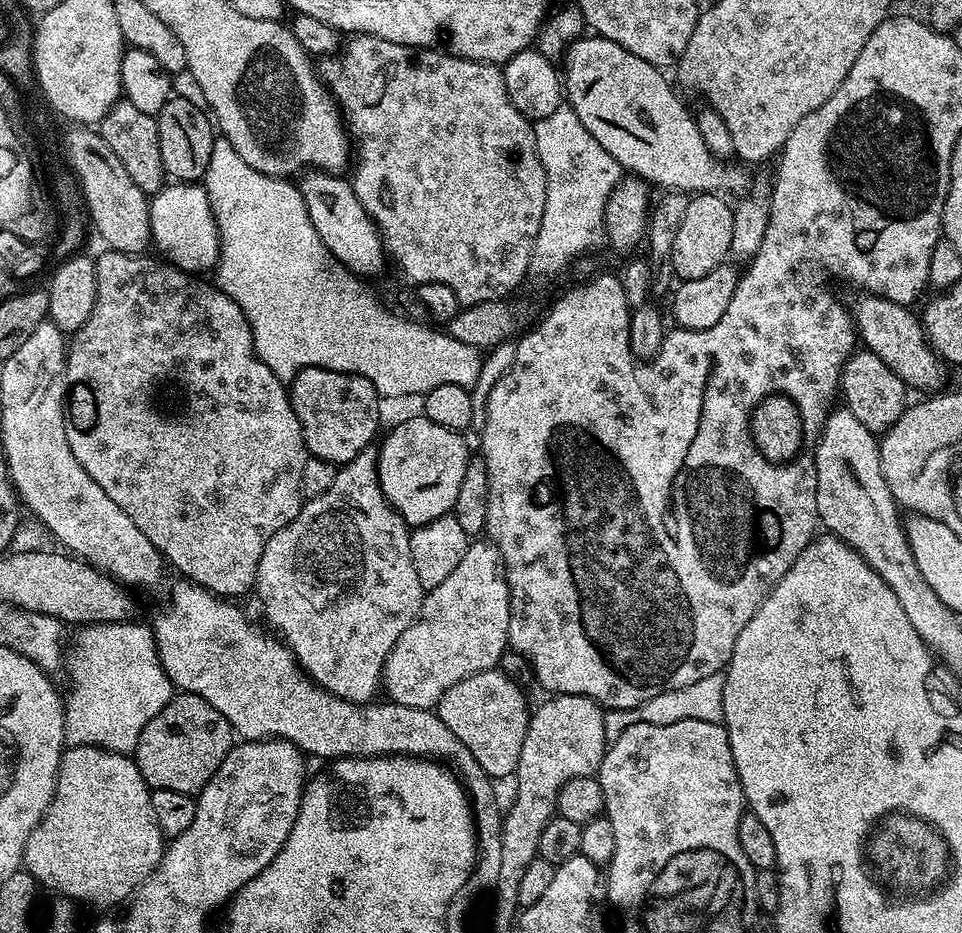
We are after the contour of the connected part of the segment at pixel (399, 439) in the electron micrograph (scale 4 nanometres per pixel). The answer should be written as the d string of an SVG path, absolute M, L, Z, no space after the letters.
M416 414L413 420L402 421L385 438L384 445L379 445L378 471L384 496L392 505L392 509L410 526L429 524L434 518L451 513L458 498L458 486L462 483L462 474L466 474L466 466L470 459L464 439L461 433L446 430L446 426L438 426L438 422L430 422L424 415Z

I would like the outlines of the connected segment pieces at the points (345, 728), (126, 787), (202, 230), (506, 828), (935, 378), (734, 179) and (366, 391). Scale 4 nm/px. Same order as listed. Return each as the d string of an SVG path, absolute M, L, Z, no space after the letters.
M183 578L177 581L172 588L172 601L162 605L157 610L156 617L150 620L160 661L180 692L206 698L206 702L210 702L210 706L214 706L218 714L230 721L237 737L244 740L288 740L309 757L325 756L325 761L328 762L345 756L419 756L447 762L462 781L471 801L472 811L480 808L480 820L496 820L496 815L502 812L501 805L496 804L496 792L492 789L493 777L485 774L482 766L478 766L474 754L470 754L470 750L466 750L466 746L458 742L454 730L450 730L450 726L446 726L446 722L442 722L433 709L391 702L352 704L338 698L333 692L327 692L325 688L312 683L304 675L303 668L296 663L290 649L271 635L268 637L266 633L259 632L244 617L243 610L232 605L235 603Z
M93 744L65 747L60 756L56 789L50 806L24 847L23 867L36 879L37 885L44 887L45 884L53 888L53 893L66 896L73 902L93 904L96 908L123 905L152 875L164 857L166 837L160 833L158 822L154 822L151 797L148 783L142 778L131 755L96 748Z
M169 183L151 197L148 213L152 244L173 268L191 273L192 266L212 268L217 265L220 259L220 234L216 231L216 219L208 201L208 192L199 183Z
M553 695L548 698L545 704L535 705L534 711L528 717L528 729L526 730L526 738L522 742L522 754L518 758L518 766L514 773L514 781L516 780L516 804L512 804L503 813L503 824L501 826L502 838L502 862L499 865L499 875L505 876L510 870L519 870L530 866L530 862L538 859L540 851L538 850L538 838L542 838L542 830L546 830L546 822L550 822L553 816L557 815L556 799L562 790L562 786L566 786L566 782L570 782L570 778L582 778L583 776L596 776L600 770L600 763L604 757L604 749L606 741L604 739L604 713L605 709L596 701L591 700L588 696L557 696Z
M860 294L854 307L854 323L859 339L867 351L878 354L894 374L898 374L909 389L932 388L934 390L944 372L941 361L933 347L928 343L921 321L912 313L911 307L896 304L893 300L885 300L882 296Z
M585 34L571 44L566 57L567 64L568 69L563 69L562 72L567 103L574 114L582 118L582 126L586 126L586 130L598 138L602 150L606 150L606 154L620 163L621 169L628 171L629 168L633 177L646 180L652 186L661 184L661 189L664 190L687 194L745 191L743 188L748 184L747 174L742 169L735 168L735 163L722 161L710 154L702 140L702 134L698 134L695 115L691 111L688 113L679 94L668 85L665 73L655 64L638 58L638 54L626 50L624 45L595 34Z
M304 368L290 381L292 409L302 426L304 441L309 453L319 460L325 460L337 466L351 462L373 443L376 431L380 428L381 396L365 376L355 376L349 372L335 372L329 368Z

